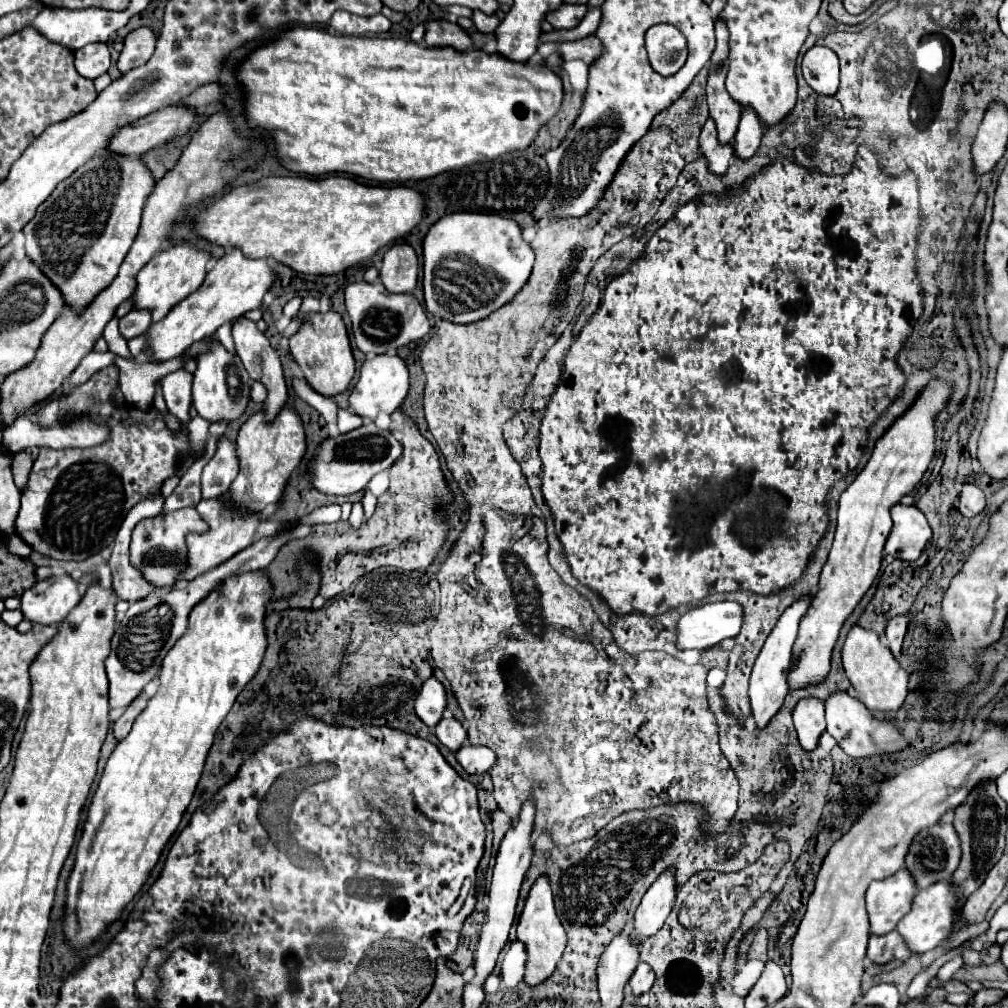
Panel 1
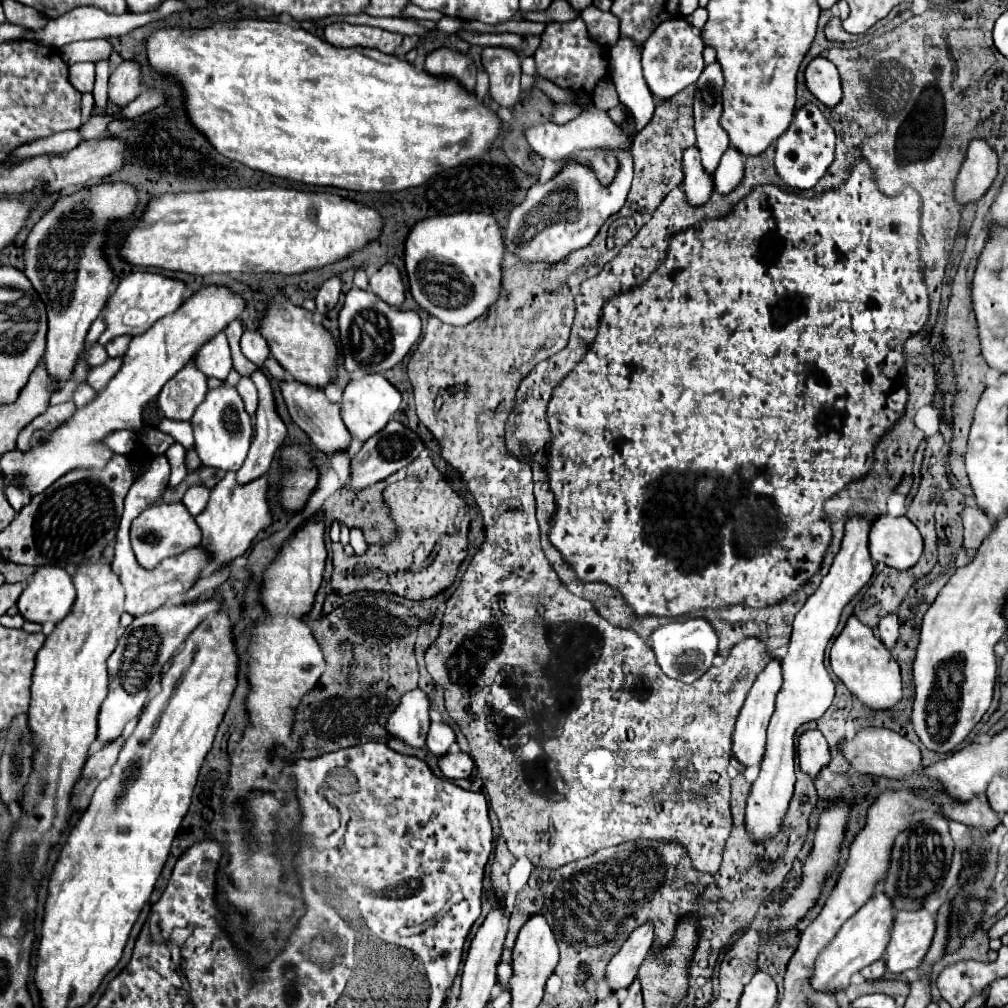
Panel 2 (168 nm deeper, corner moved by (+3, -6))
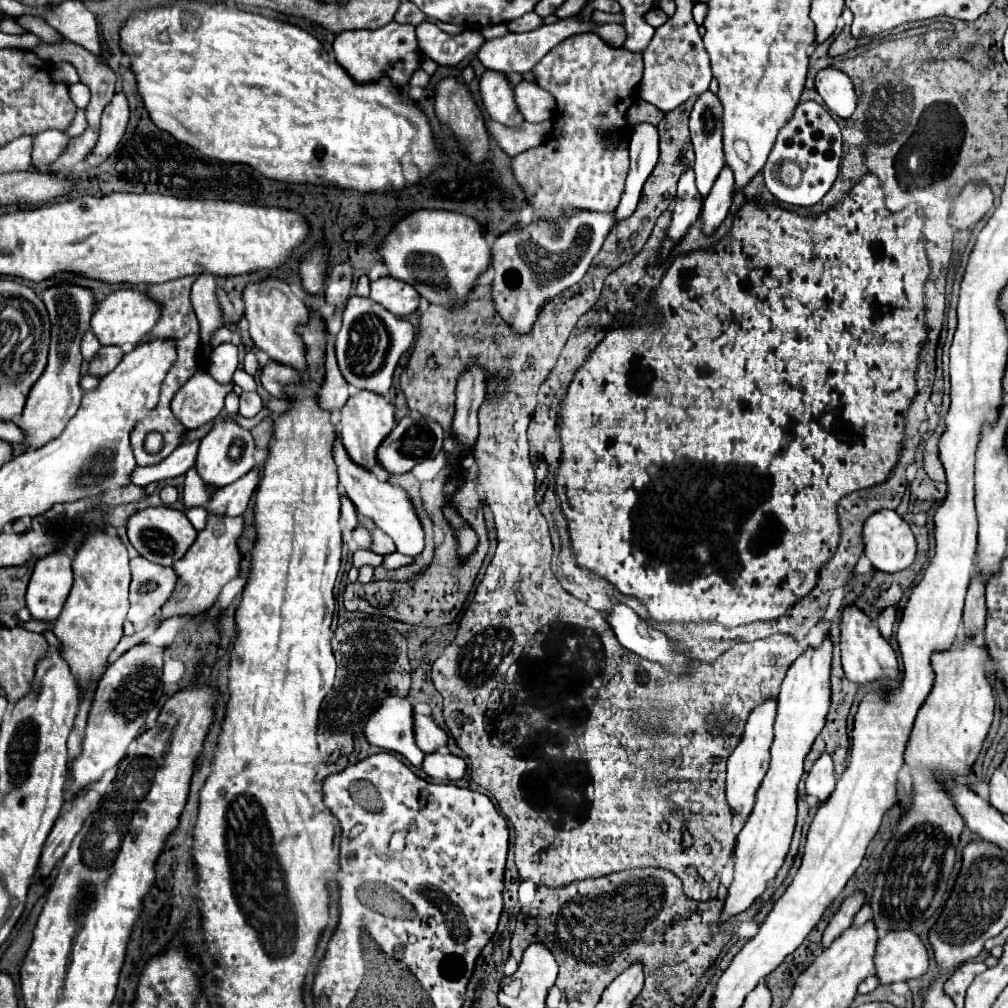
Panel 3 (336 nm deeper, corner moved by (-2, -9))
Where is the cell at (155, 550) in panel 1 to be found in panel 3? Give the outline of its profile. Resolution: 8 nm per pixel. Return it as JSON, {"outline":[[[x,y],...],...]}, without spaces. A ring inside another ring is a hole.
{"outline":[[[157,506],[157,508],[145,508],[131,514],[127,520],[127,536],[133,548],[143,558],[161,566],[171,566],[175,560],[185,556],[185,552],[197,538],[197,530],[191,526],[185,512],[179,512],[169,506]]]}

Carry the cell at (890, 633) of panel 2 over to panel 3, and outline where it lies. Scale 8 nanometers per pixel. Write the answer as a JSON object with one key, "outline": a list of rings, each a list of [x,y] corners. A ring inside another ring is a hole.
{"outline":[[[889,606],[885,608],[879,618],[877,618],[877,624],[879,624],[879,632],[883,638],[891,638],[893,634],[893,628],[895,628],[895,622],[897,622],[897,608],[895,606]]]}

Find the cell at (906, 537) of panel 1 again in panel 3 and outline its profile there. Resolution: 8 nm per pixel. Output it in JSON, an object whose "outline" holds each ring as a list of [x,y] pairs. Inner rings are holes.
{"outline":[[[879,510],[863,526],[865,556],[875,570],[899,572],[915,560],[915,536],[909,524],[893,510]]]}

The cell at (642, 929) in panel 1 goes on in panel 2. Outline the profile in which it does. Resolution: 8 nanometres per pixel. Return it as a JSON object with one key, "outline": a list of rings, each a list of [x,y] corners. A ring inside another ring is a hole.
{"outline":[[[646,921],[640,927],[636,927],[630,937],[624,941],[620,951],[612,957],[612,961],[606,967],[606,977],[610,989],[626,989],[632,979],[638,973],[638,967],[646,959],[648,951],[652,949],[654,941],[654,923]]]}

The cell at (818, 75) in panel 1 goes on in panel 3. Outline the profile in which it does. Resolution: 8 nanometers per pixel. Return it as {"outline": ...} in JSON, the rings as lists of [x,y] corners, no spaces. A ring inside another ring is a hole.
{"outline":[[[825,68],[815,78],[815,88],[825,100],[827,108],[839,118],[849,118],[855,112],[855,90],[851,78],[835,68]]]}

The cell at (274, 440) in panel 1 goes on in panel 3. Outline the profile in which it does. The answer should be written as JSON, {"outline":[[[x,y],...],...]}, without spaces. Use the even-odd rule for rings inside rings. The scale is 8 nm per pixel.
{"outline":[[[209,518],[207,530],[199,532],[185,558],[173,564],[173,570],[177,574],[177,586],[169,600],[163,604],[161,612],[155,616],[157,622],[165,622],[173,616],[197,616],[207,612],[215,604],[215,598],[221,588],[239,574],[241,556],[237,550],[237,538],[241,536],[241,532],[243,518]],[[217,526],[223,526],[223,530],[217,532]]]}

